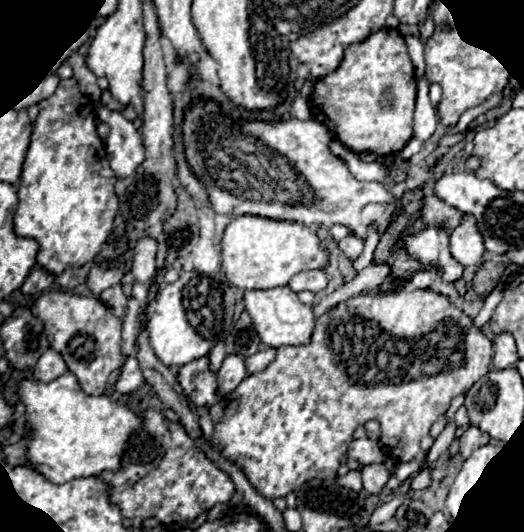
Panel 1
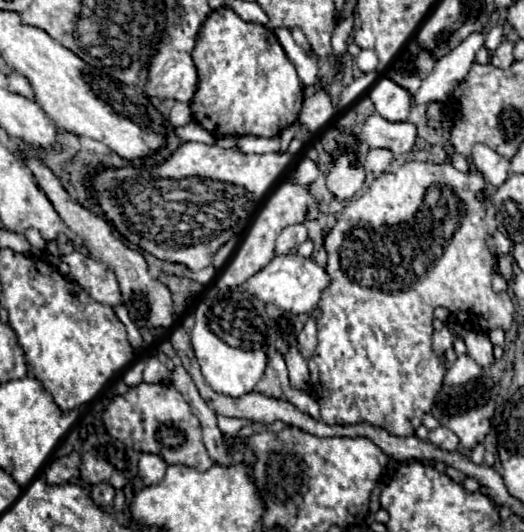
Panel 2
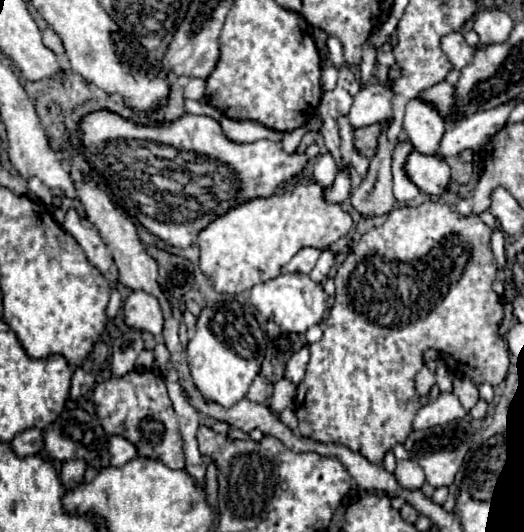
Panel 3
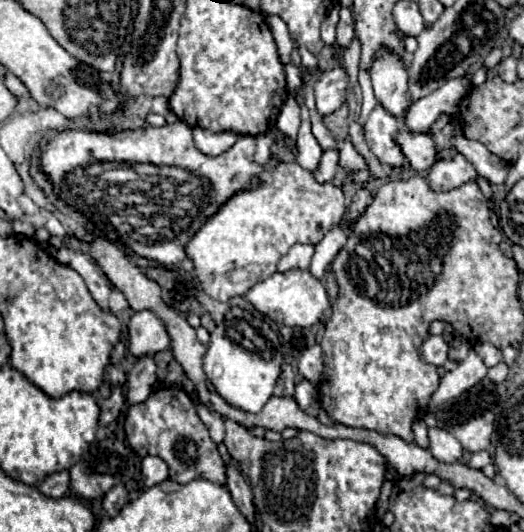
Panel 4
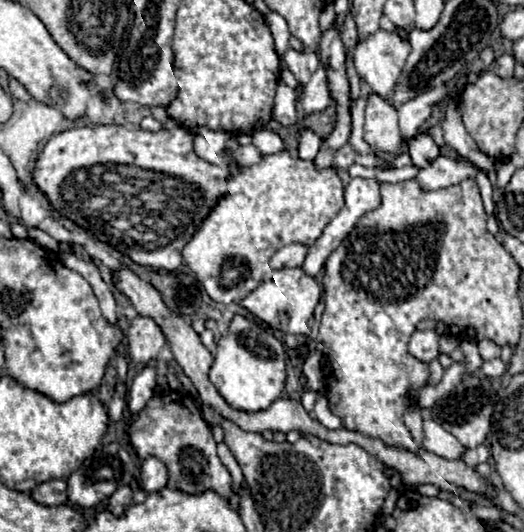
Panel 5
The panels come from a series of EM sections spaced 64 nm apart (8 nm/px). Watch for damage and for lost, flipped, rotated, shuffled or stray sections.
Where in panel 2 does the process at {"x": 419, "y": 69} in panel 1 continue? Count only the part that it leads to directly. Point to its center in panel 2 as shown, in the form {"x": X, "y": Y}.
{"x": 248, "y": 12}

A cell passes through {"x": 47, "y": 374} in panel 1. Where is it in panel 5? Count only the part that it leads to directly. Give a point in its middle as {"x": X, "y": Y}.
{"x": 154, "y": 476}

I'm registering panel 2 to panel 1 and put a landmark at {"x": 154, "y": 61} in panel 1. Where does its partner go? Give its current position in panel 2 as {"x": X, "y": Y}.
{"x": 54, "y": 186}

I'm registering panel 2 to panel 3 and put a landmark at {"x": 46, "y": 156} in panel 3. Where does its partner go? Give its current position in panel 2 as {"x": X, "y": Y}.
{"x": 37, "y": 204}

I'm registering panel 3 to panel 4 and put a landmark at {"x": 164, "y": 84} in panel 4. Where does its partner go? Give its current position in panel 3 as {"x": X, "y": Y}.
{"x": 199, "y": 69}

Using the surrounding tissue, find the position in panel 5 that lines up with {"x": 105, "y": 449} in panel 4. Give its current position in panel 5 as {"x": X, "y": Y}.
{"x": 109, "y": 454}

